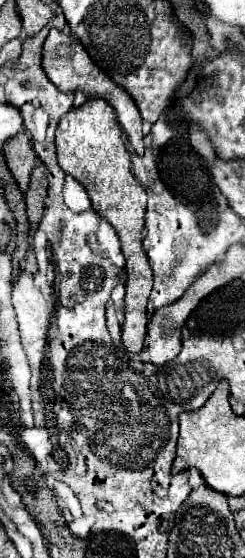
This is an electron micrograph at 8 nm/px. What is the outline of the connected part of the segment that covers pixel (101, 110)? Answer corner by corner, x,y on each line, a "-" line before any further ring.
90,97
84,105
72,107
60,119
56,129
56,151
60,167
86,187
94,211
104,217
120,237
122,253
126,257
126,309
122,343
128,351
140,353
146,333
146,305
152,289
152,269
142,249
146,191
132,173
130,153
126,151
126,145
120,137
122,129
116,121
116,111
112,111
112,105
100,101
100,97

